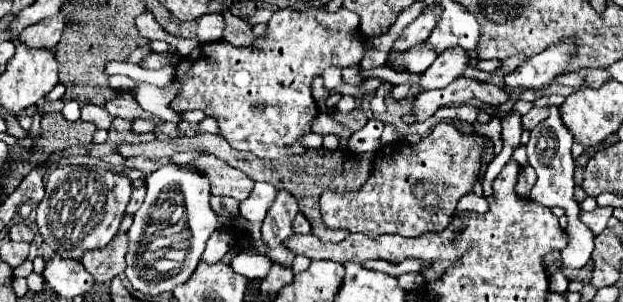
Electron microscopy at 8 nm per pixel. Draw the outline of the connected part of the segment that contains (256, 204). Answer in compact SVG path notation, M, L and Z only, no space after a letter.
M258 182L252 196L240 204L240 214L250 220L248 232L256 240L256 248L258 248L260 254L264 254L262 252L264 246L262 246L262 240L260 240L260 226L262 226L262 220L264 220L268 208L272 206L272 200L276 200L276 194L278 194L276 186L266 184L266 182Z

